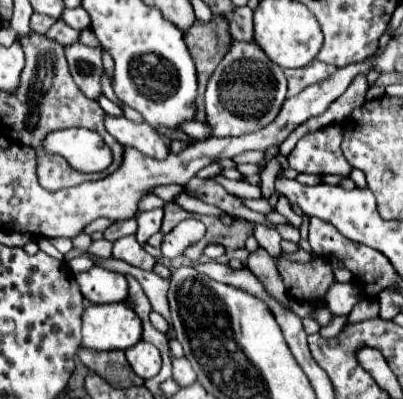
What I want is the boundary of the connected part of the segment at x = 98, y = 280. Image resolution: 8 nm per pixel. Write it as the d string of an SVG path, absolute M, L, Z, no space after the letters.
M90 268L88 272L76 274L76 282L82 294L92 304L112 304L124 302L128 296L128 282L124 274L110 272L106 268Z

